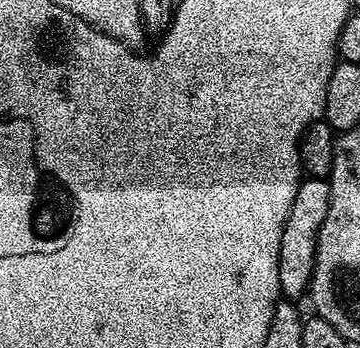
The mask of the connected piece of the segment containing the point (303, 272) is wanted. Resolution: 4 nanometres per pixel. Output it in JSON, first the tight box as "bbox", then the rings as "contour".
{"bbox":[278,179,330,301],"contour":[[[301,179],[298,194],[294,194],[294,206],[290,206],[290,214],[286,218],[286,226],[282,226],[282,246],[278,246],[278,282],[281,293],[289,301],[299,301],[299,296],[303,297],[308,291],[308,281],[314,270],[316,239],[322,222],[326,222],[329,206],[330,186],[327,179]]]}

